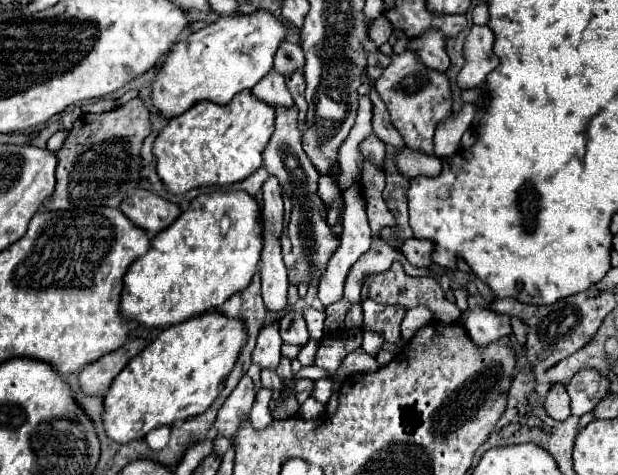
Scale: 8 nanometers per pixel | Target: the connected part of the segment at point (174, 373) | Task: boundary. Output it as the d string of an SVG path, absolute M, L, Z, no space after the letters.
M208 311L166 327L112 381L104 397L104 429L108 437L116 443L128 443L156 427L204 413L222 393L246 341L248 331L244 321L218 311Z

